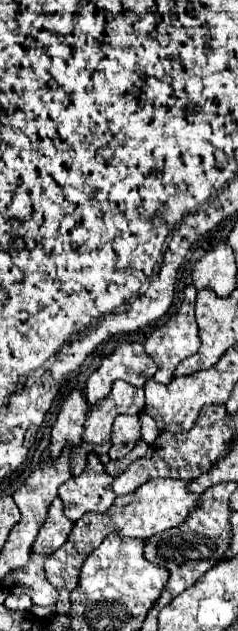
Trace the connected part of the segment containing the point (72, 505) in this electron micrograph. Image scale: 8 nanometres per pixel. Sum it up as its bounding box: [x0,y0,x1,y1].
[59,452,115,522]

